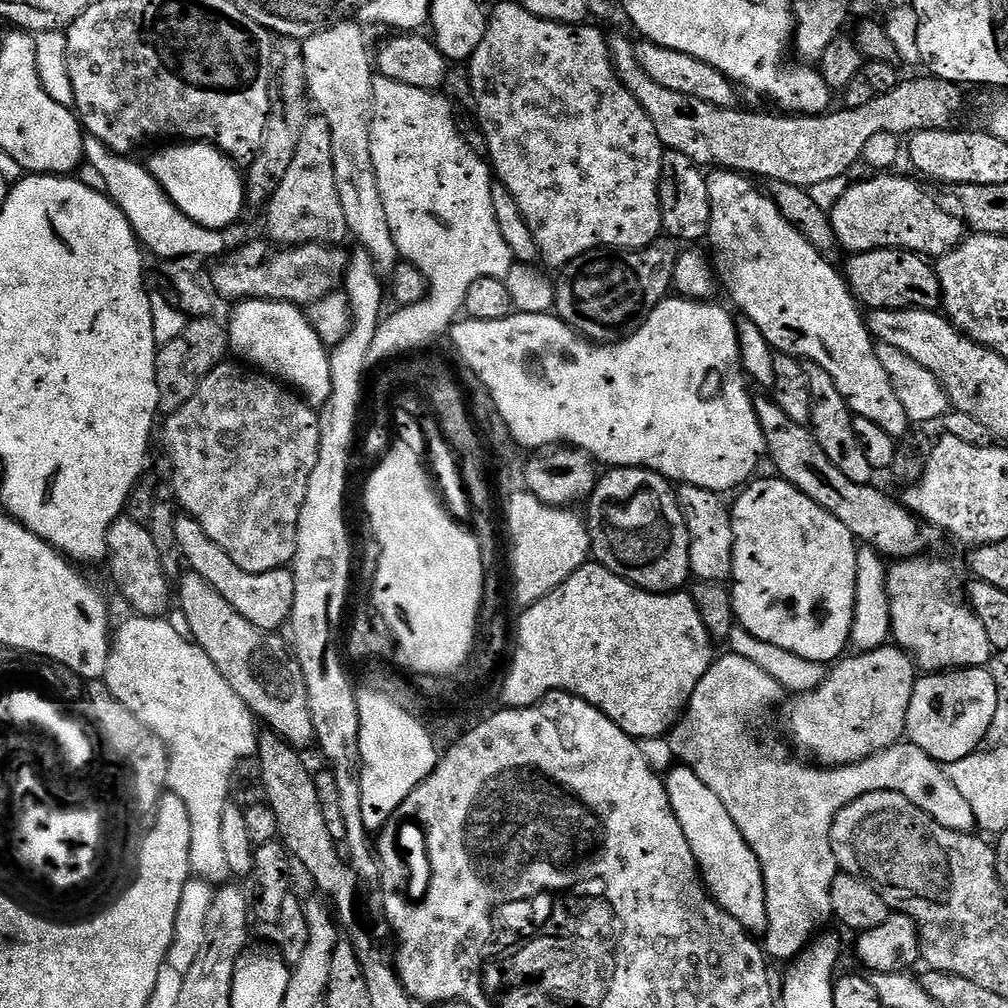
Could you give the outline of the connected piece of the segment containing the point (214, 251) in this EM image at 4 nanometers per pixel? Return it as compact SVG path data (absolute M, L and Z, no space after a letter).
M88 136L84 141L84 160L102 174L106 182L106 195L126 214L137 240L149 253L160 256L161 261L182 259L183 256L220 258L225 255L223 231L207 228L182 214L178 206L165 194L143 163L136 158L119 156L111 152L98 138Z

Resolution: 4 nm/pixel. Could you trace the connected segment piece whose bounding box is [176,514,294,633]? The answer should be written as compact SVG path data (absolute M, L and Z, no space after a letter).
M180 514L176 517L176 529L180 537L178 546L183 563L193 572L197 572L246 622L254 622L262 630L275 633L280 623L287 621L292 614L292 599L294 598L294 582L287 571L263 572L262 574L250 574L241 572L238 565L230 559L230 554L218 546L218 542L213 542L211 538L206 538L202 526L187 514Z

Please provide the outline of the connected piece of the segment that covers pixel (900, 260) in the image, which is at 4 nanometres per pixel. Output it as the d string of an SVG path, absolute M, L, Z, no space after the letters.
M879 248L847 257L846 279L852 295L865 309L917 308L936 310L942 304L942 277L925 257L901 248Z

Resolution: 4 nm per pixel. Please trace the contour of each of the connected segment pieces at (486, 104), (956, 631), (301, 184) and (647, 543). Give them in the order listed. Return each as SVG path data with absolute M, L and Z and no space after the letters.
M518 2L512 4L500 4L496 9L491 9L488 25L486 26L486 38L482 38L482 46L478 46L478 50L474 50L471 60L467 61L466 71L468 73L468 81L472 84L474 90L474 102L476 103L476 118L480 121L480 131L483 132L486 142L488 143L487 159L490 161L490 167L494 173L495 179L502 186L506 186L506 190L510 190L510 194L514 194L514 202L518 202L518 210L524 215L524 220L530 226L530 234L534 234L534 242L540 251L539 259L545 260L550 267L555 270L563 269L574 258L578 258L587 252L597 250L631 250L634 248L647 248L649 244L655 244L661 239L664 223L662 222L662 214L660 213L660 167L662 166L662 158L666 151L661 144L658 134L654 130L654 122L650 122L650 118L646 114L646 110L642 110L642 106L634 98L634 94L630 94L630 90L626 90L626 86L618 78L616 68L612 65L612 51L608 48L609 37L603 36L596 28L591 28L591 23L583 24L559 24L558 22L550 22L538 18L534 14L530 14L530 10L526 10Z
M921 554L901 559L888 568L888 597L890 598L890 618L892 619L891 639L895 647L907 654L915 662L917 669L925 673L946 672L957 668L982 668L991 665L994 649L986 634L986 626L975 612L962 602L954 593L948 592L952 584L948 579L952 576L952 568L944 560L927 560Z
M319 114L313 115L302 130L294 162L286 170L286 178L267 201L266 236L277 246L294 244L326 244L340 246L349 239L346 214L342 214L342 202L338 198L338 182L334 182L334 142L330 134L330 122Z
M608 468L605 473L605 476L603 473L597 479L596 489L586 501L588 537L592 543L591 555L595 563L606 566L614 574L618 574L618 578L647 592L681 591L692 576L690 570L692 539L686 530L684 515L676 501L673 485L648 468Z

